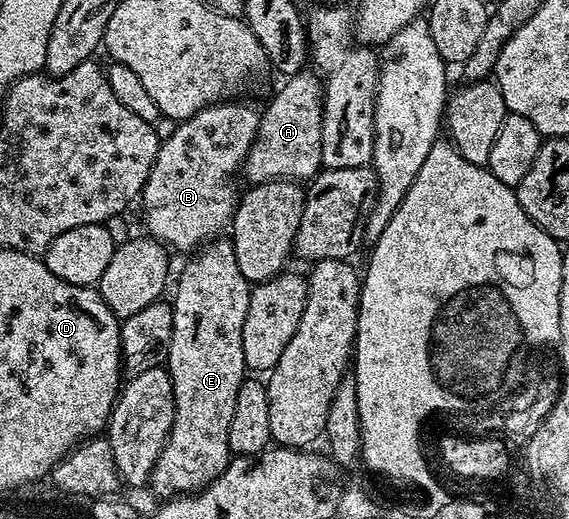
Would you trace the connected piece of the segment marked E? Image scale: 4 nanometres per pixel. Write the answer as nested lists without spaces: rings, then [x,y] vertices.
[[[213,238],[195,254],[189,255],[187,260],[188,265],[181,270],[180,277],[177,280],[175,277],[174,288],[176,284],[176,293],[170,296],[170,303],[172,305],[172,337],[170,338],[170,350],[168,351],[166,367],[174,386],[174,422],[172,423],[168,440],[164,443],[162,454],[154,466],[150,481],[150,489],[152,488],[153,494],[160,496],[159,498],[175,498],[181,494],[195,494],[210,482],[214,482],[214,478],[218,478],[218,474],[222,474],[225,468],[227,468],[230,459],[228,450],[230,418],[234,418],[234,402],[238,399],[238,386],[242,386],[242,382],[246,378],[244,355],[242,354],[242,326],[246,318],[246,310],[250,306],[252,288],[248,279],[242,274],[242,270],[238,270],[238,262],[234,258],[234,246],[231,239]]]

